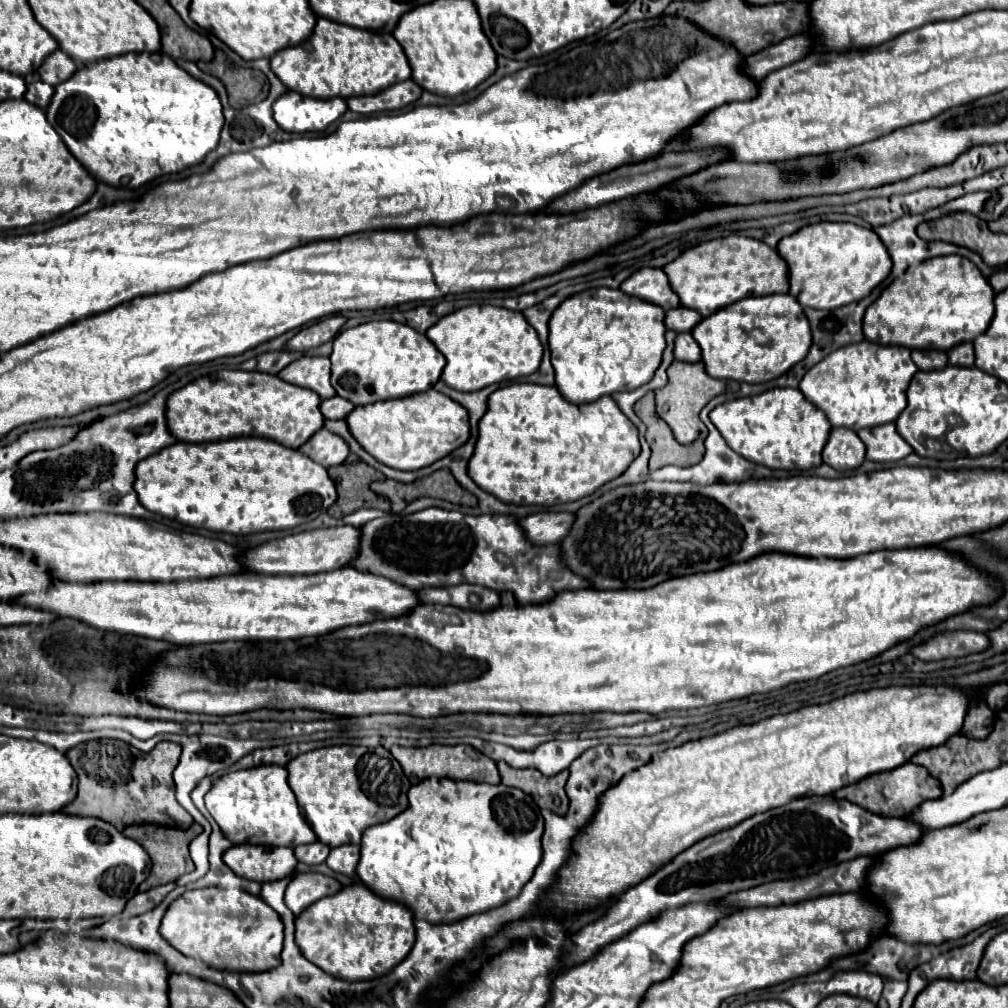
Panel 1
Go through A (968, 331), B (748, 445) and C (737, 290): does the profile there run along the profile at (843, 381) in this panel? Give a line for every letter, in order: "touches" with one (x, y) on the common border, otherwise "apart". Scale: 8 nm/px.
A: touches (888, 344)
B: touches (815, 406)
C: apart

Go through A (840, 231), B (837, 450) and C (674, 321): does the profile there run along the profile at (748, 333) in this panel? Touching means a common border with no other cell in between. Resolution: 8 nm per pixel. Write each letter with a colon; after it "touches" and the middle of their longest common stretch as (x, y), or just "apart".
A: touches (796, 299)
B: apart
C: touches (696, 324)

